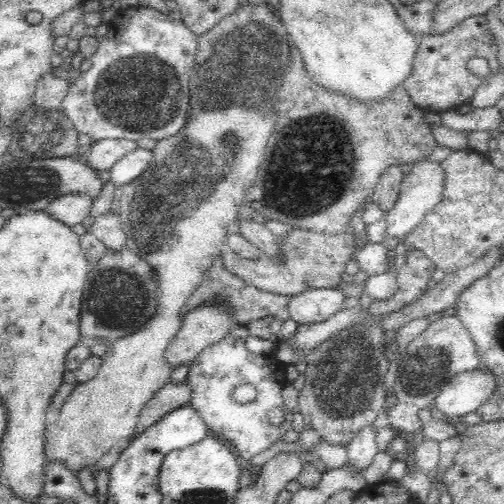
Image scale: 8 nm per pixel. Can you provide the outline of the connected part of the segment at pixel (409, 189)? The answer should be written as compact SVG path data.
M427 158L418 160L404 175L396 199L396 204L385 214L387 222L386 238L397 238L404 242L410 230L424 220L424 216L440 202L442 188L444 188L444 169L439 162L429 162Z

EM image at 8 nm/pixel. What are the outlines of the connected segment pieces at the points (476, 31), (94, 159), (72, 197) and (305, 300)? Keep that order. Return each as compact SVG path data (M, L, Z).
M485 15L466 18L464 22L452 26L442 35L421 35L412 74L403 83L411 101L425 112L441 113L454 109L455 106L467 104L474 96L476 89L482 84L482 77L474 75L467 67L470 58L485 58L489 64L489 75L496 74L498 65L498 45L489 29Z
M102 139L92 143L87 152L87 166L95 171L110 170L113 165L137 147L137 141L128 139Z
M68 193L52 200L44 212L72 229L89 216L93 203L94 200L84 193Z
M338 286L304 290L288 300L288 318L298 324L322 322L342 310L344 300L346 297Z

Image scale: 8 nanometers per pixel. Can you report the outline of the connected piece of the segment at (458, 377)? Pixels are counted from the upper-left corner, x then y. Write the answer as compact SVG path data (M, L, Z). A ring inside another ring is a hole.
M483 366L472 372L458 373L448 378L432 406L444 416L462 417L488 402L496 385L496 376Z

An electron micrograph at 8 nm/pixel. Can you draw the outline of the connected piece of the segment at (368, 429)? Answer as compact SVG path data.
M373 424L364 427L356 436L352 438L352 442L347 444L348 465L354 467L354 471L362 474L370 463L374 460L377 451L377 430L373 428Z

